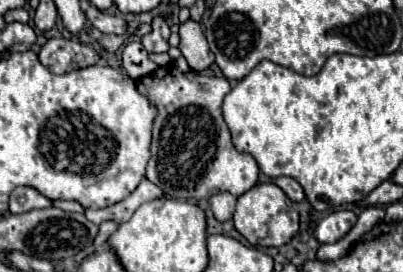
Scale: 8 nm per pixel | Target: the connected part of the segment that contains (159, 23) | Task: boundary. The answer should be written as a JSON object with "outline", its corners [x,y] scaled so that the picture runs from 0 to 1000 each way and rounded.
{"outline":[[[387,63],[377,77],[377,114],[352,136],[352,165],[367,195],[412,195],[422,180],[417,136],[422,136],[422,99],[412,92],[407,63]]]}

